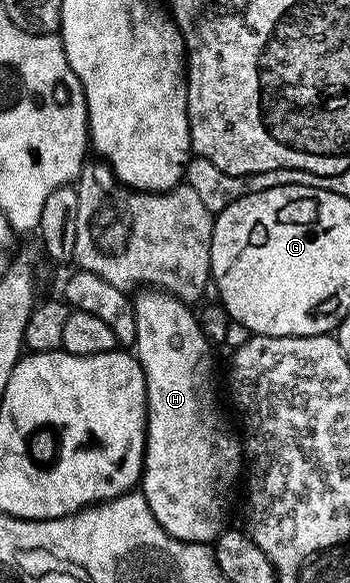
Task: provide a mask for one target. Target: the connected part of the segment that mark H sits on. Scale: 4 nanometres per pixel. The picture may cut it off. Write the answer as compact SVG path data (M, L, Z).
M145 288L135 294L132 306L136 316L136 344L134 346L134 356L140 362L144 378L146 379L146 391L148 392L148 432L144 439L144 472L142 474L142 492L146 503L150 503L150 511L154 511L154 519L166 532L179 541L194 541L197 543L212 543L224 532L228 517L228 504L232 501L232 488L236 485L236 480L241 480L242 470L246 465L246 458L242 448L241 438L234 430L228 426L228 421L224 418L224 413L220 410L220 401L216 398L216 385L212 382L212 351L214 345L208 341L206 335L199 327L199 319L195 312L185 302L179 301L176 297L165 293L163 289Z

